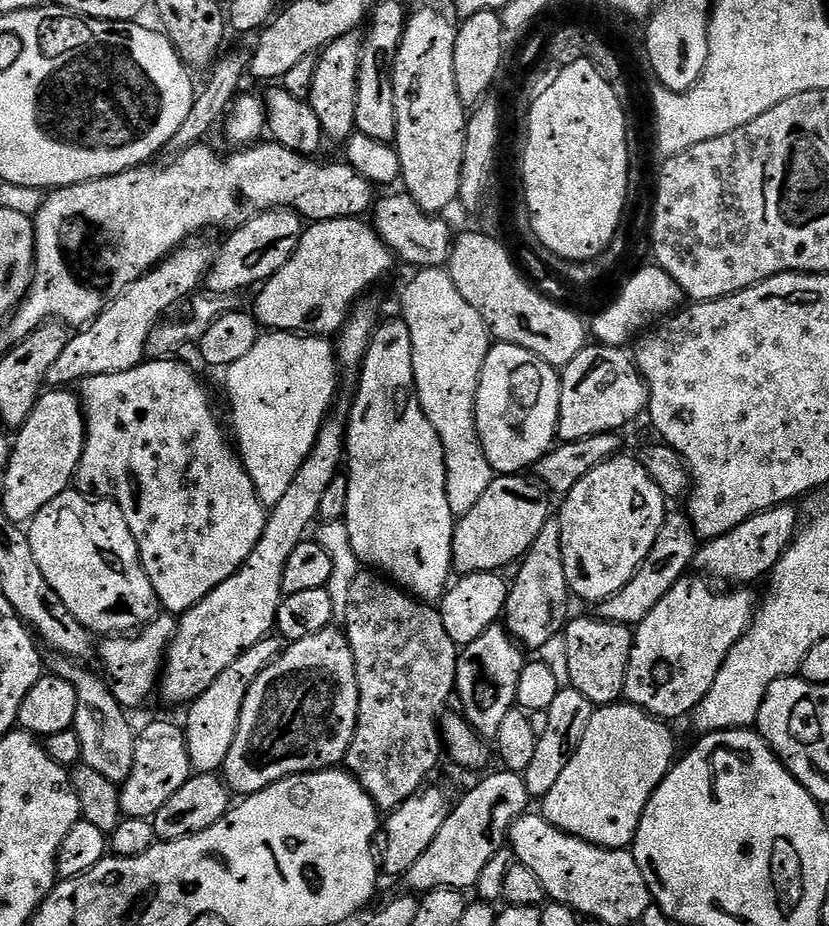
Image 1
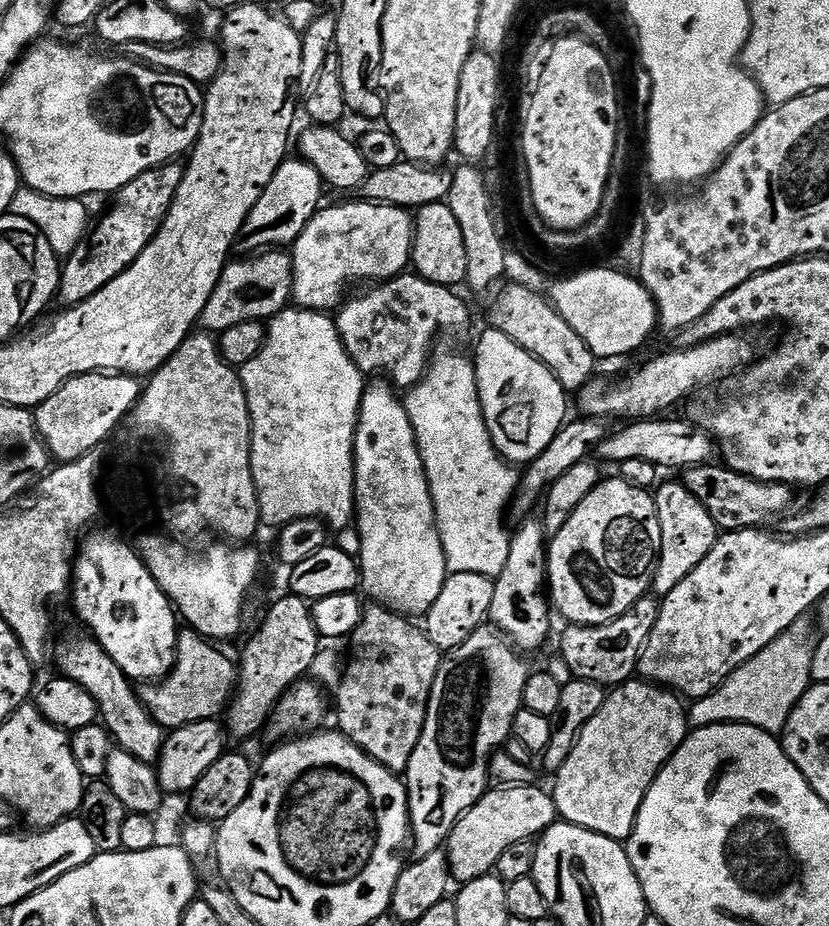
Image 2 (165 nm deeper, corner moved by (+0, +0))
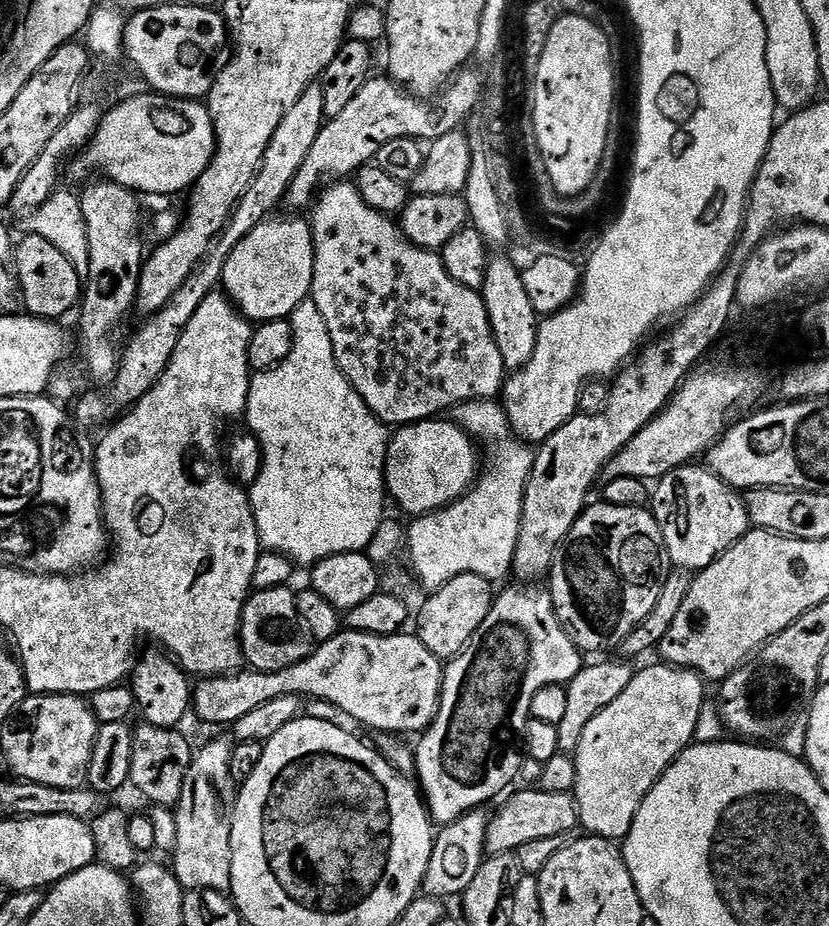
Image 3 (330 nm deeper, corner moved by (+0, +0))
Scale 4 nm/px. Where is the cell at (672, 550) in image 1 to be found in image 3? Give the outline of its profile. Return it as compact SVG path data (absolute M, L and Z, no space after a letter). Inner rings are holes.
M695 463L675 468L655 481L650 511L658 522L667 559L677 569L699 570L710 566L727 548L750 530L743 495L722 478ZM700 467L700 468L696 468Z

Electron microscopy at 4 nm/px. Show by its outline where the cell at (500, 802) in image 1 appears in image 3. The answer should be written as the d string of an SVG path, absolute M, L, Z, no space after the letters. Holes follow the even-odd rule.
M513 791L507 797L509 800L497 810L496 816L494 812L489 819L484 843L484 850L488 856L506 856L515 853L516 849L526 846L526 842L534 842L534 838L554 838L558 834L572 834L577 831L576 798L573 793L522 791L526 792Z

